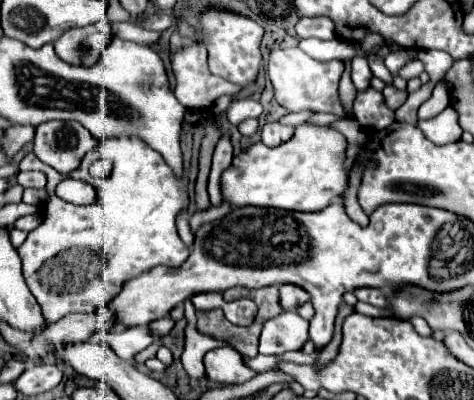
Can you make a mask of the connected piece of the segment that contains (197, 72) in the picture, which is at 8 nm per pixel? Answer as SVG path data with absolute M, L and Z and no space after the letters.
M202 43L182 47L172 55L172 69L176 75L176 99L186 109L206 109L220 95L236 95L236 85L210 73L206 65L206 49Z

